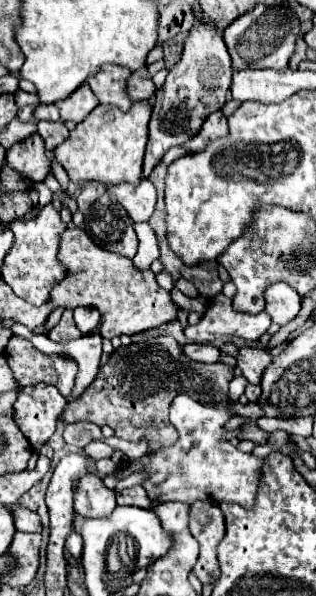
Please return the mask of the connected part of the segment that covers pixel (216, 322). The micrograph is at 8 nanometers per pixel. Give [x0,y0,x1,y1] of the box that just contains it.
[184,293,270,343]

